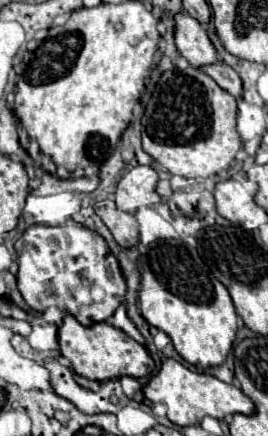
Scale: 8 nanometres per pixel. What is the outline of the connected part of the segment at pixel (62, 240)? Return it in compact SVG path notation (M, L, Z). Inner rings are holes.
M68 223L62 227L48 227L48 225L32 225L24 231L24 235L16 241L16 253L18 253L18 289L28 303L30 309L44 313L48 307L58 307L64 313L76 317L82 325L90 327L94 323L108 321L114 311L124 303L126 295L126 279L122 275L118 259L112 255L108 249L106 241L92 229L80 225L80 223ZM92 287L102 287L104 289L104 299L94 301L90 291Z

